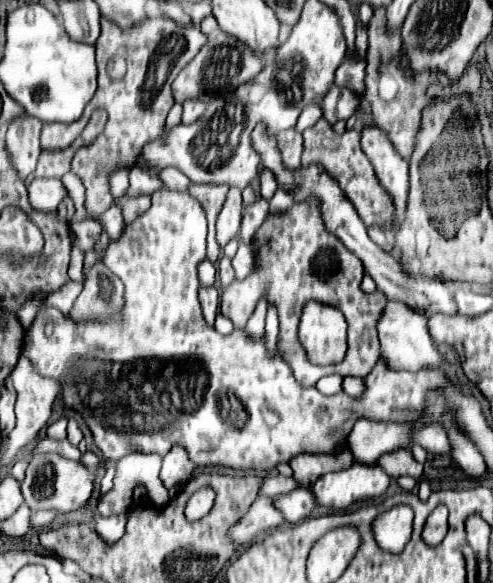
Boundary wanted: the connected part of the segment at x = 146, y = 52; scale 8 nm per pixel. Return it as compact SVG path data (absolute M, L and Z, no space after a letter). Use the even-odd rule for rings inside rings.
M101 18L101 36L97 48L99 88L83 116L73 124L47 124L41 132L43 148L67 148L83 132L93 110L105 110L109 114L103 134L89 146L77 150L73 158L73 172L83 180L87 188L85 208L87 216L99 224L99 216L113 204L109 194L107 170L131 164L143 144L159 138L165 132L165 118L175 104L171 94L171 82L179 70L191 62L191 58L207 42L207 36L195 26L183 26L165 18L147 18L143 24L121 30L111 20Z

